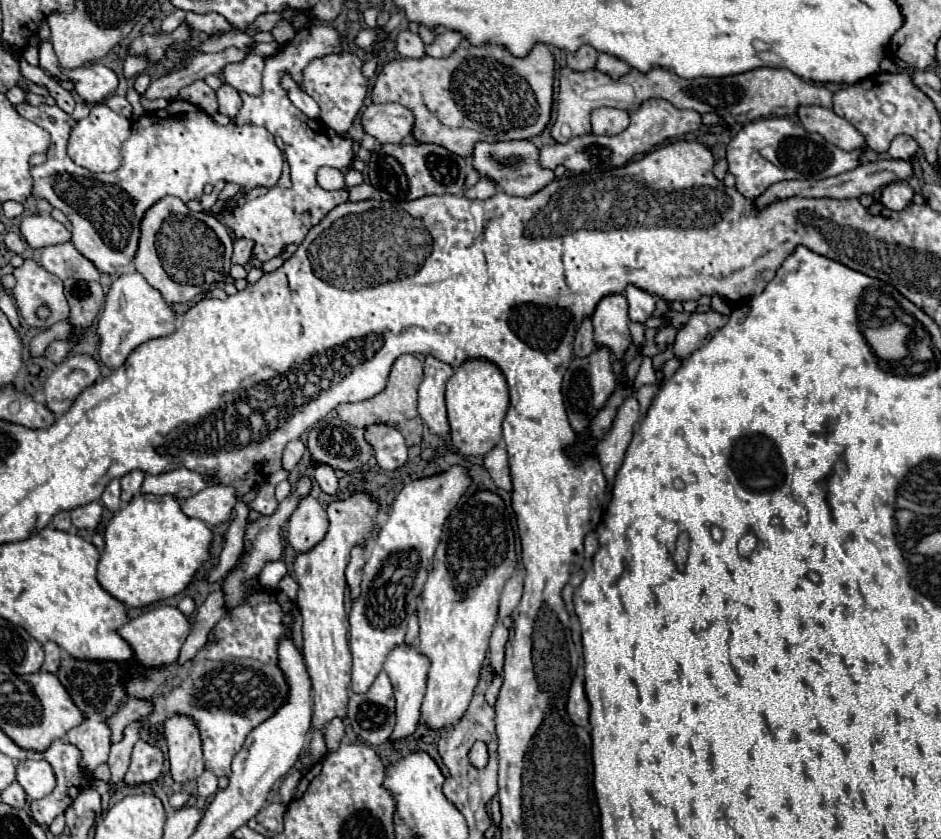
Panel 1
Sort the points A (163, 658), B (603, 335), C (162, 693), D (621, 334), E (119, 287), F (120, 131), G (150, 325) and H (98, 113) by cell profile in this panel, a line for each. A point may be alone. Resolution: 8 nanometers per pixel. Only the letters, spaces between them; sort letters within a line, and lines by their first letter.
A
B D
C
E G
F H

